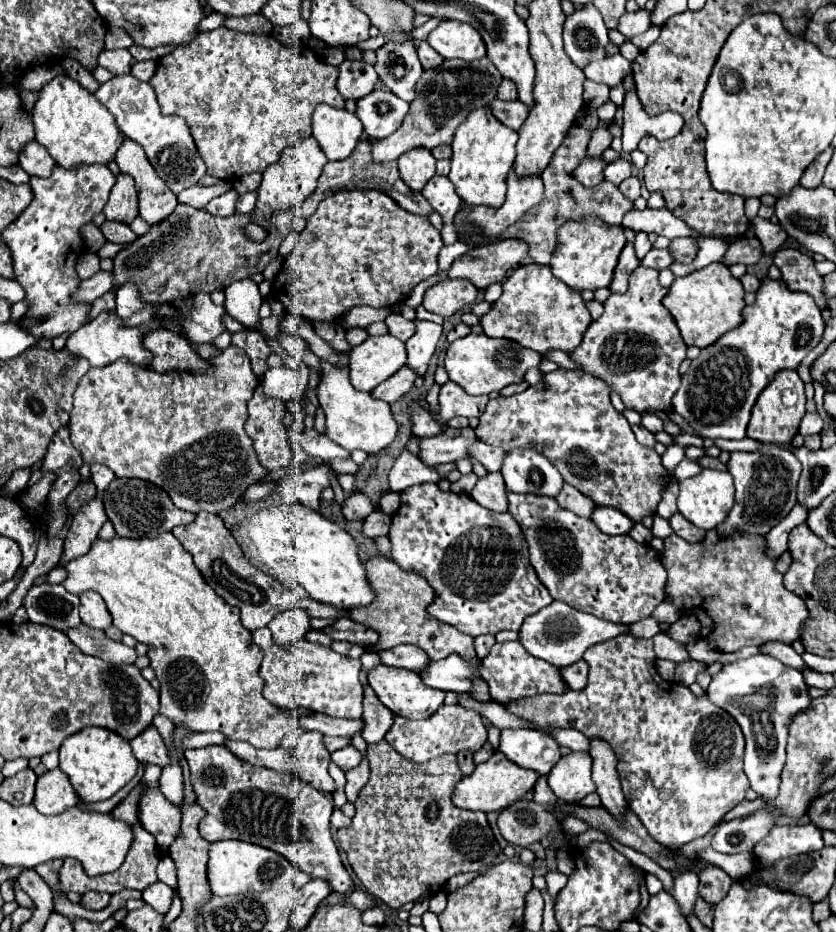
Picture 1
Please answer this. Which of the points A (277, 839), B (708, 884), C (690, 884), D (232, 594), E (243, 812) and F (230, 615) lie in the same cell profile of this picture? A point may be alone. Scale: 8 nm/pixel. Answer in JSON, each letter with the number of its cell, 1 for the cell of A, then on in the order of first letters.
{"A":1,"B":2,"C":3,"D":4,"E":1,"F":5}

